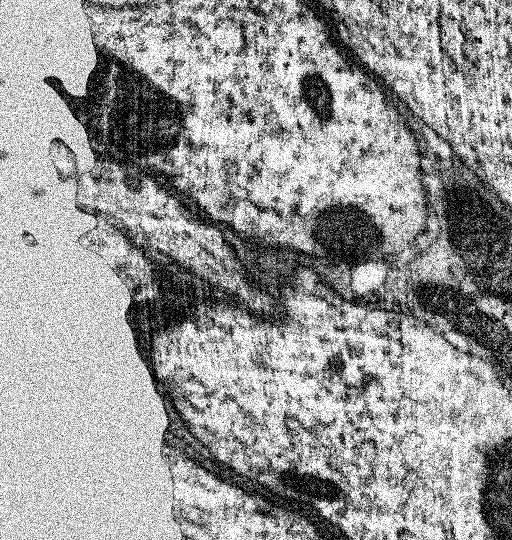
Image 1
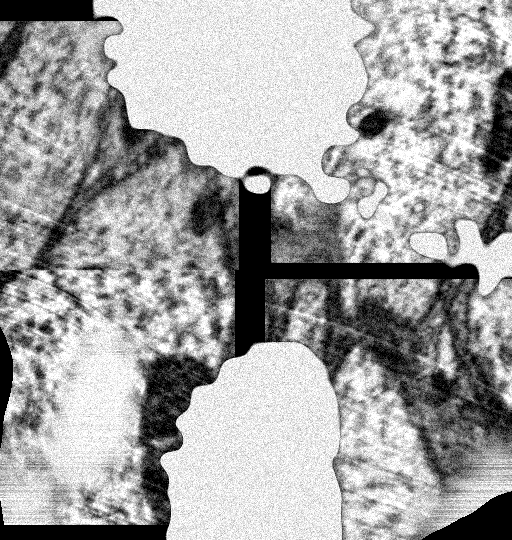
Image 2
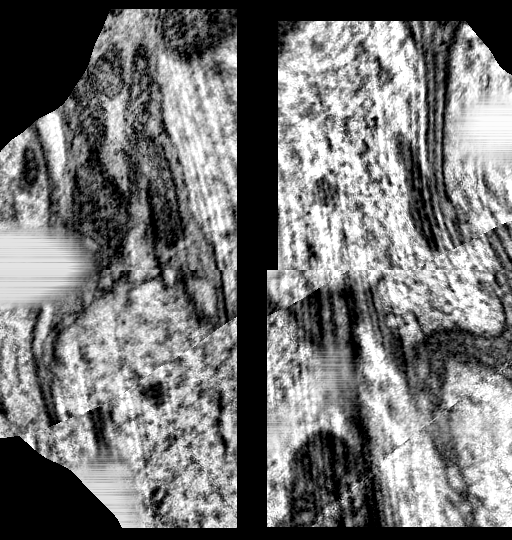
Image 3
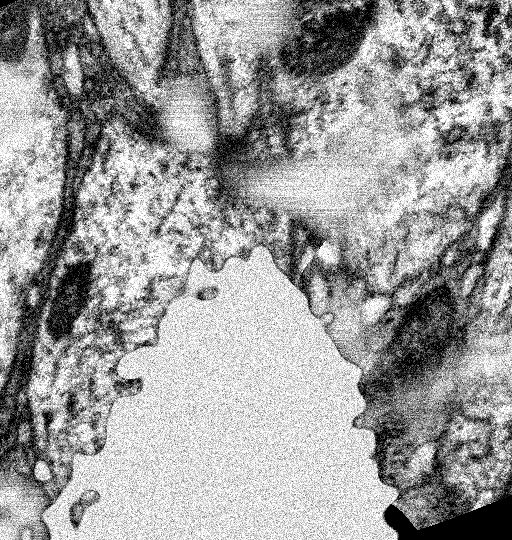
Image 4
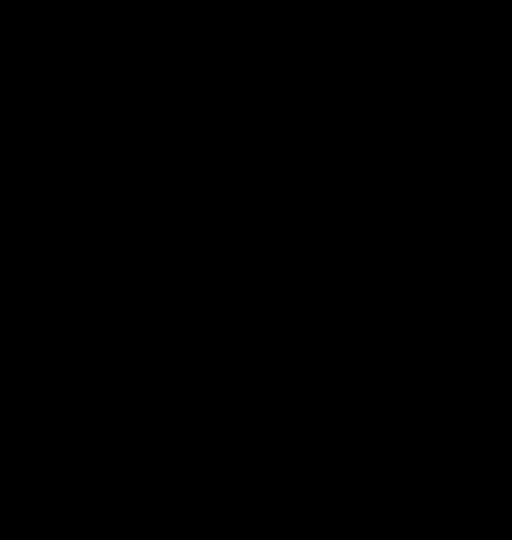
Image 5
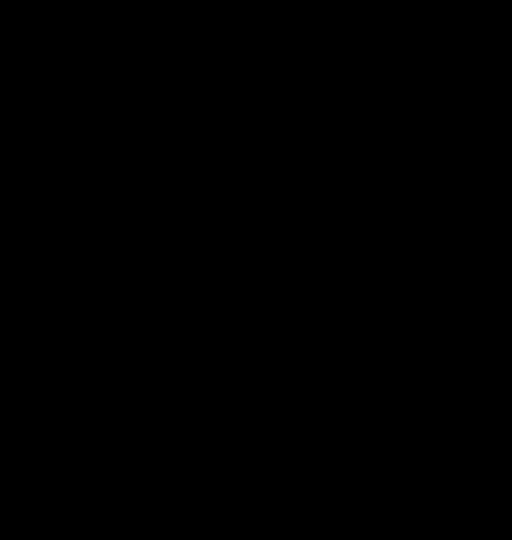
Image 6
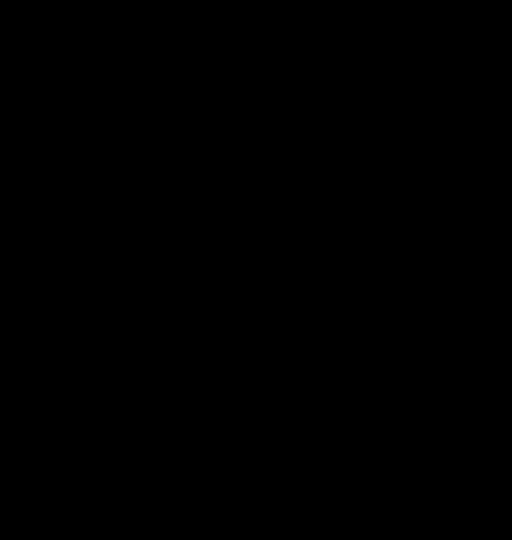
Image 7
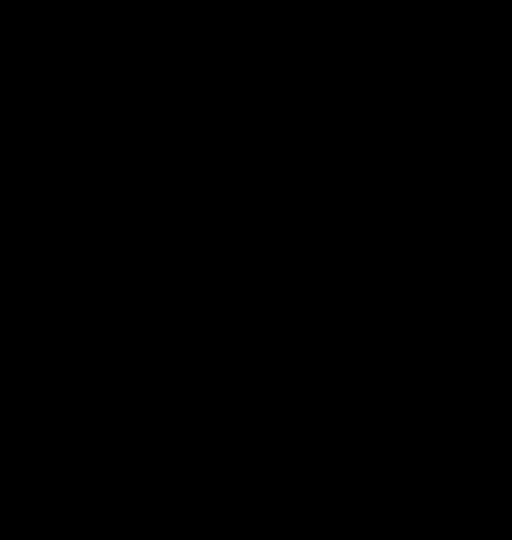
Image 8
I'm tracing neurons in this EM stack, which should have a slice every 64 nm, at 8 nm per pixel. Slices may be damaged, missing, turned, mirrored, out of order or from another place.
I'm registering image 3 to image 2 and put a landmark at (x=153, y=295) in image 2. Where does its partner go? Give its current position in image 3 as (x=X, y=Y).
(x=232, y=389)

